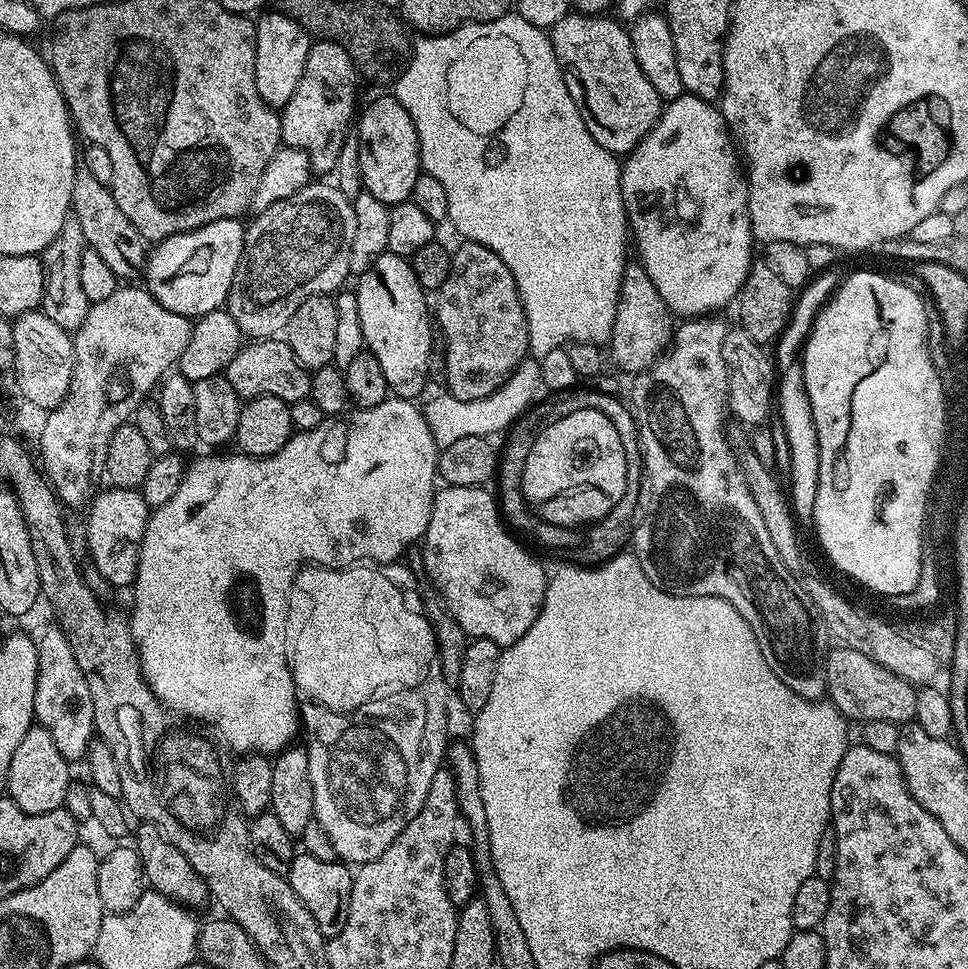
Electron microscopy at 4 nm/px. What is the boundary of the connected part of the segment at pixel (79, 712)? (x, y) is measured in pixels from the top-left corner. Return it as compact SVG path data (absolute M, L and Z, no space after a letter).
M57 626L36 645L38 650L38 682L34 690L34 720L39 727L50 730L50 738L54 738L54 746L62 758L70 762L83 761L88 754L88 747L94 738L96 723L94 722L94 702L90 702L90 686L86 686L86 678L74 658L74 650L66 638L66 634Z

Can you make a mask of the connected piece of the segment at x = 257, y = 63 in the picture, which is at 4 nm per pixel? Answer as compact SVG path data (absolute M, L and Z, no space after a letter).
M281 10L265 11L255 21L256 57L254 58L254 82L258 86L258 94L271 108L280 110L286 102L290 102L290 94L298 87L302 78L302 70L306 66L306 58L314 40L306 29L294 18Z

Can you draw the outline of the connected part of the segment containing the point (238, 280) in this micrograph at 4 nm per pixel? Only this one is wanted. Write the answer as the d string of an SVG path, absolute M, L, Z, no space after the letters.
M310 182L305 188L298 190L298 194L294 194L282 202L274 202L269 208L262 210L262 214L252 216L250 222L252 222L252 225L249 223L244 230L242 258L240 259L238 270L234 274L234 282L228 291L226 310L230 314L230 318L234 318L234 322L238 322L240 331L245 337L276 338L287 329L290 318L294 318L294 310L298 310L298 306L302 306L302 302L306 302L306 298L326 296L345 287L344 279L349 279L350 276L350 246L354 246L354 210L352 209L352 201L344 197L331 183Z

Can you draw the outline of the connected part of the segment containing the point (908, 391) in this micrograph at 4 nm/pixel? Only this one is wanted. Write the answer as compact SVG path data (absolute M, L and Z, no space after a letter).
M856 272L853 276L843 277L842 283L836 288L831 295L831 299L817 313L812 324L811 331L808 333L807 339L803 343L802 363L804 366L805 386L809 392L810 406L813 408L814 426L817 428L818 446L821 450L818 467L818 492L817 500L814 502L814 510L812 519L814 527L816 526L816 536L820 539L820 544L824 547L826 555L832 559L832 564L836 568L841 568L845 572L845 577L860 577L861 582L872 584L872 588L878 589L877 597L883 592L905 592L907 588L912 588L912 584L916 582L916 569L920 569L920 540L921 531L926 526L929 519L929 496L936 481L937 468L940 461L937 457L936 444L940 444L940 384L936 384L936 373L934 362L931 360L931 350L928 348L928 335L926 334L926 310L922 307L922 298L918 294L914 294L914 290L910 290L910 286L906 286L898 278L892 280L888 276L883 276L880 272Z

